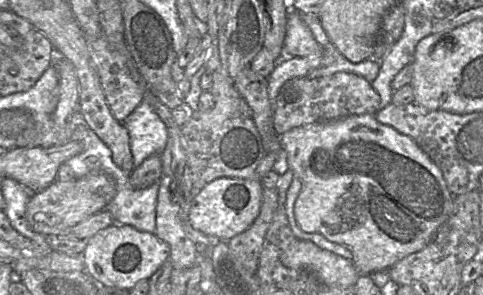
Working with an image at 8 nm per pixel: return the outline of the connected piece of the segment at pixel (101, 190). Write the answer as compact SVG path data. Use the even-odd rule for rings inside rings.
M104 172L88 174L70 181L55 180L44 190L31 195L25 216L35 232L43 235L55 234L105 209L115 195L115 181Z

